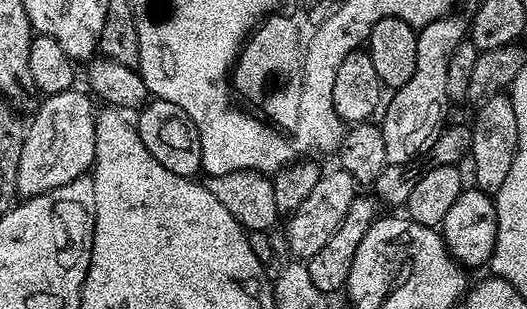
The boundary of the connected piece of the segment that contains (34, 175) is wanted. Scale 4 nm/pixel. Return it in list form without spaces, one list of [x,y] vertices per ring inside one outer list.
[[[72,89],[56,95],[48,95],[40,102],[37,110],[30,116],[23,132],[21,162],[17,165],[17,189],[19,195],[30,197],[44,195],[49,189],[57,189],[75,179],[84,178],[95,166],[95,117],[96,104],[86,90]]]

